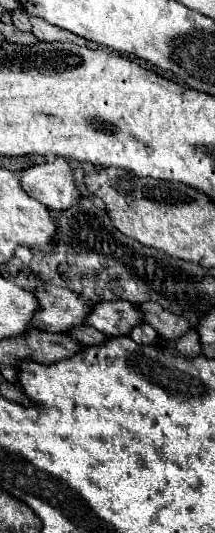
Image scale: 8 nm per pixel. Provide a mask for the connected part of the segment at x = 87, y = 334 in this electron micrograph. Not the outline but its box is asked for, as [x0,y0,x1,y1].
[70,325,106,345]

